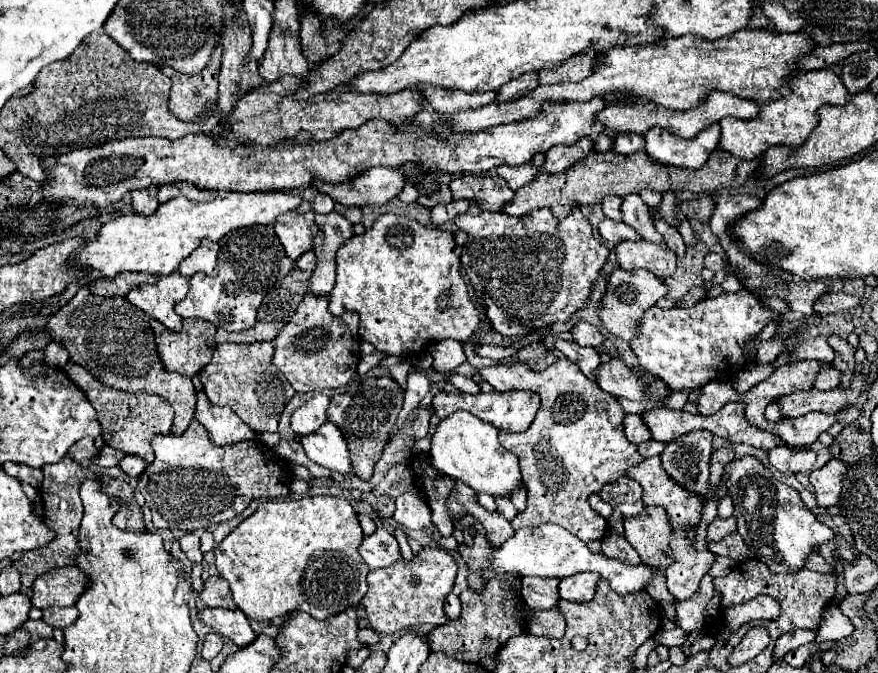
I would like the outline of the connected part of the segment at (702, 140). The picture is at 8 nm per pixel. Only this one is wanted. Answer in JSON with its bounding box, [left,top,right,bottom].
[644,123,720,169]

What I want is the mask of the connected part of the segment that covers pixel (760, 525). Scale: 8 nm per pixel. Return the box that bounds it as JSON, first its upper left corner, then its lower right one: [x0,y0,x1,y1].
[722,455,834,573]

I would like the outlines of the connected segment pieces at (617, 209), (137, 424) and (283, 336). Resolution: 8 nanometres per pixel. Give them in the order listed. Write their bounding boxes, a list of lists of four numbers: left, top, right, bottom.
[[602,197,622,221],[64,363,174,463],[272,291,360,393]]

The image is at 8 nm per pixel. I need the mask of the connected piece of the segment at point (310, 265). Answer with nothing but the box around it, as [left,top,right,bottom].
[296,251,316,271]

